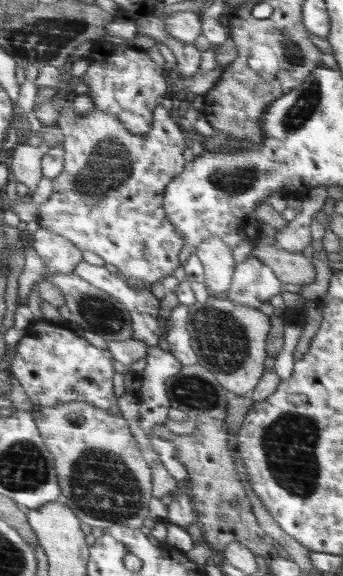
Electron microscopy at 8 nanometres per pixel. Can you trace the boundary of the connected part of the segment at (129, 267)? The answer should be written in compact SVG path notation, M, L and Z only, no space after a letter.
M71 104L64 107L57 121L64 135L64 164L61 173L52 180L54 191L49 200L38 207L37 222L40 227L54 231L69 239L81 251L97 253L105 263L115 266L119 274L136 287L150 287L172 275L179 268L177 255L183 241L176 226L164 209L164 192L168 184L184 171L185 135L171 121L167 109L156 108L156 124L152 137L134 134L113 114L93 108L85 115L77 114Z

